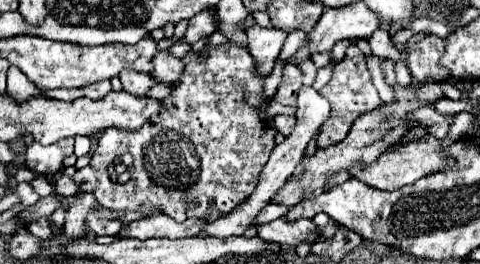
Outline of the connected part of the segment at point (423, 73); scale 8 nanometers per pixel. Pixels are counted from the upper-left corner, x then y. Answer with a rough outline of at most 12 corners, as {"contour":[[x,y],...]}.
{"contour":[[426,35],[406,49],[406,65],[418,83],[448,79],[440,65],[446,39]]}

